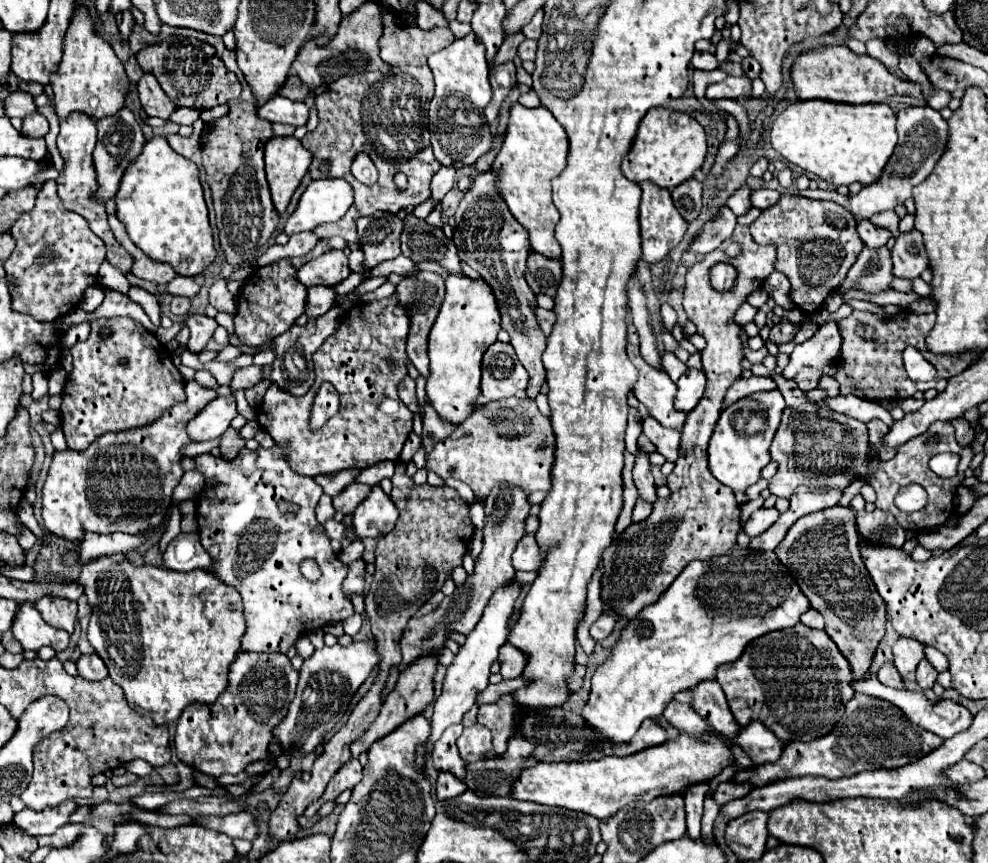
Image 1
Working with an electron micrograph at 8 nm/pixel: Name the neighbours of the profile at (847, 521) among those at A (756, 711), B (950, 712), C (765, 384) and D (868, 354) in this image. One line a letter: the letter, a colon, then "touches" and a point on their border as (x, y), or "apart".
A: touches (840, 652)
B: touches (861, 678)
C: apart
D: apart

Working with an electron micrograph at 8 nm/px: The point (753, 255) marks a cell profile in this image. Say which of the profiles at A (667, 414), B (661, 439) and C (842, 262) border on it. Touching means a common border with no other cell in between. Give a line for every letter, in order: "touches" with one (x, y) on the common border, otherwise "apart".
A: touches (684, 422)
B: touches (679, 446)
C: touches (764, 244)

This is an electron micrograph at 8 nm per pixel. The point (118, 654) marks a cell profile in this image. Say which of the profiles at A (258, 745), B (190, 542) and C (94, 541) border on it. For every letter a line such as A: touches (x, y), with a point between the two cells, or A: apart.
A: touches (218, 696)
B: touches (187, 571)
C: touches (109, 555)

